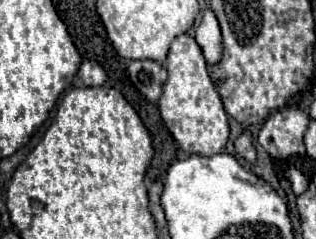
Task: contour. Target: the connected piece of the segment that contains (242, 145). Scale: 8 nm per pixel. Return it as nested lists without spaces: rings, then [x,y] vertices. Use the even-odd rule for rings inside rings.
[[[241,133],[235,141],[235,147],[237,151],[251,163],[255,163],[255,147],[253,147],[253,141],[251,141],[251,135],[249,133]]]

